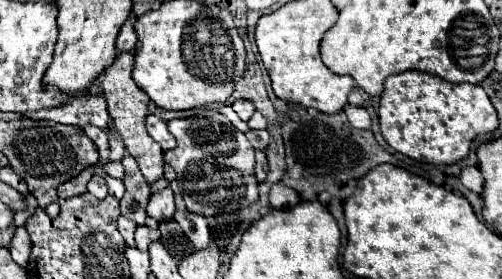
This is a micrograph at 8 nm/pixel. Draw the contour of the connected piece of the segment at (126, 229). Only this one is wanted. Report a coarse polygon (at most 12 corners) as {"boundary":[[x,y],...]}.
{"boundary":[[117,219],[125,245],[135,247],[133,241],[135,223],[125,219]]}

